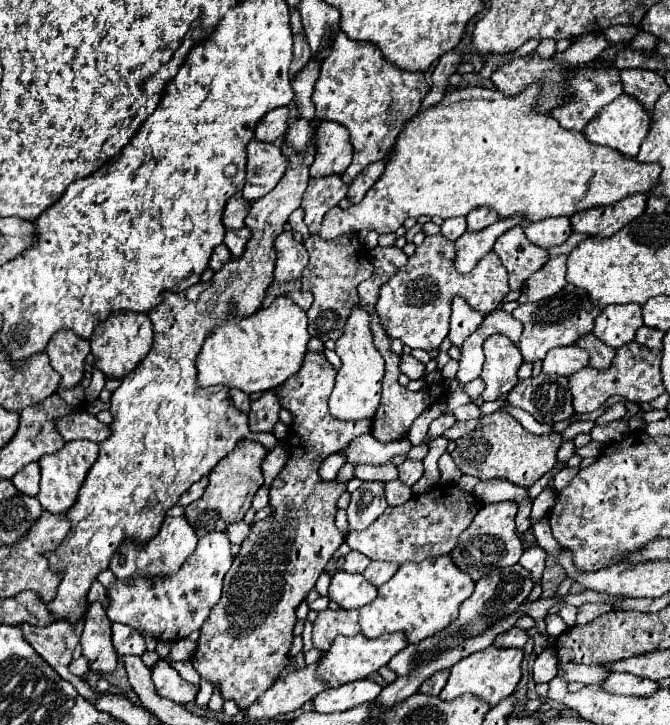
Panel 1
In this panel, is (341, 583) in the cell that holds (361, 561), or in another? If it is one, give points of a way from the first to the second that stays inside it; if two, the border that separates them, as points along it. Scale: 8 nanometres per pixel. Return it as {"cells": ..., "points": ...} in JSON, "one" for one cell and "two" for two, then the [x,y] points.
{"cells":"two","points":[[344,558],[343,569],[347,571],[347,573],[363,574]]}

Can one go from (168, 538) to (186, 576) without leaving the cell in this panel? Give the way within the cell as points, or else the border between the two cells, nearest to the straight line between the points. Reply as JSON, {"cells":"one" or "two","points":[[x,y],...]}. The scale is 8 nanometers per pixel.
{"cells":"two","points":[[132,579],[135,575],[143,576],[144,578],[165,578],[173,573],[177,573],[181,565],[187,560],[187,557],[195,551],[198,538]]}

